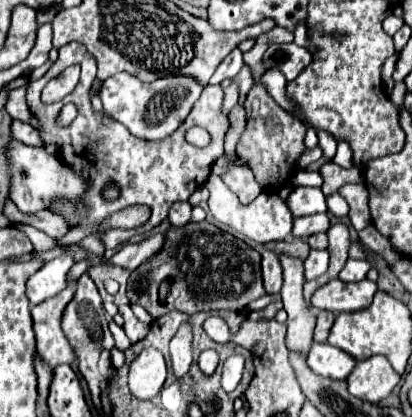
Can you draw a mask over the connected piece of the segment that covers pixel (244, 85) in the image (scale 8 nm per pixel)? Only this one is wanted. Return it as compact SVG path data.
M245 63L243 67L241 67L241 71L235 75L235 77L231 77L231 79L225 79L221 85L223 87L229 87L229 85L237 85L239 87L239 105L243 105L245 103L245 97L247 97L247 93L249 93L249 89L255 85L255 77L253 77L253 73L251 73L251 69L249 69L249 65Z

